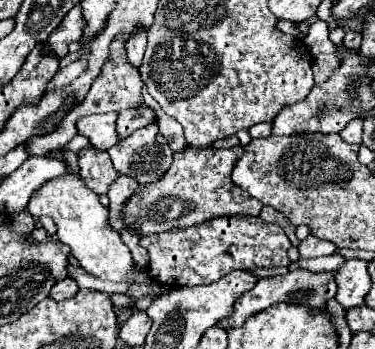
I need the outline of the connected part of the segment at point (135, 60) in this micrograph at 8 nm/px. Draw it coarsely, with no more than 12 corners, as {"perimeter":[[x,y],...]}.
{"perimeter":[[134,34],[126,44],[126,58],[138,70],[142,64],[146,34]]}

